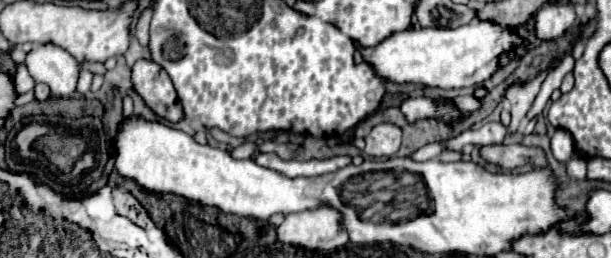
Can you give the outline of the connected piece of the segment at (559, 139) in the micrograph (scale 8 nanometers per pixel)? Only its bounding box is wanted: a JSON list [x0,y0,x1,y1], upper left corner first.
[552,129,574,161]

